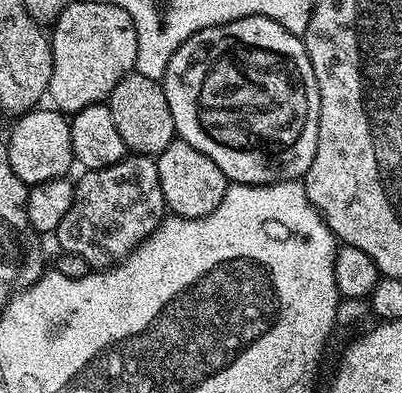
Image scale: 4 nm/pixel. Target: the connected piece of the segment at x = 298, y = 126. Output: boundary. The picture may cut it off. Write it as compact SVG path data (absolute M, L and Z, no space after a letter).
M244 16L228 24L213 24L211 28L195 32L193 36L186 38L186 42L182 42L182 46L178 46L178 50L174 50L164 71L162 83L177 137L190 146L194 146L194 150L206 154L206 158L210 158L210 162L214 162L214 166L218 166L218 170L222 170L224 177L232 184L296 182L308 171L310 162L314 162L318 142L318 114L320 113L320 95L314 78L314 70L310 66L310 58L304 49L303 39L295 36L290 30L286 30L277 20L271 20L265 16Z

